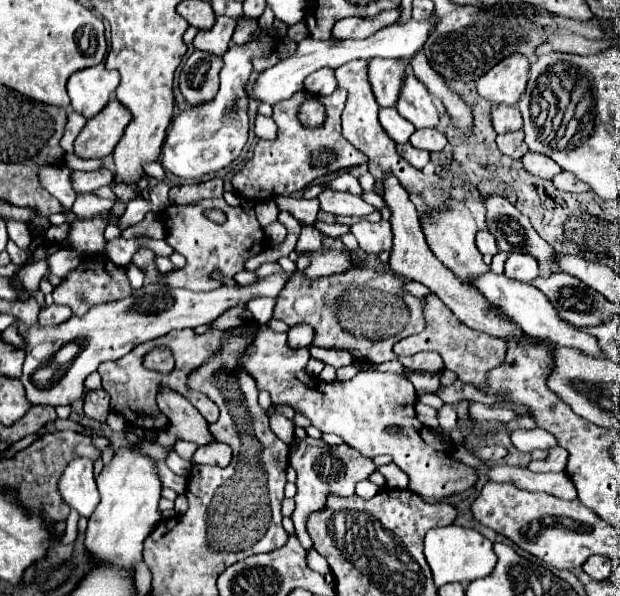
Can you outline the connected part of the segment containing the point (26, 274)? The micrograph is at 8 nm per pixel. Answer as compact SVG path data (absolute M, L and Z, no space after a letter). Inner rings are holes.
M42 259L42 261L38 261L38 263L32 263L32 265L22 267L16 279L22 283L22 287L26 289L26 293L32 295L32 293L38 289L38 283L40 283L40 279L44 277L44 273L46 273L46 261Z

